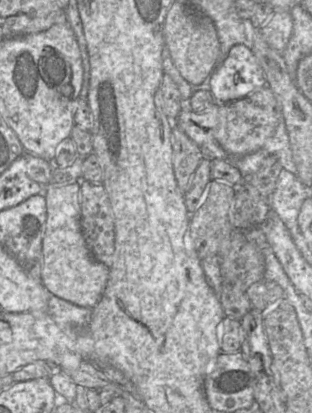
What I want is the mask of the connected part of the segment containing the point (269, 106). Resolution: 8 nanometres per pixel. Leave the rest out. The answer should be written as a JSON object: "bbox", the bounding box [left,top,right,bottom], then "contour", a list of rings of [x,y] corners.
{"bbox":[215,87,281,158],"contour":[[[262,87],[248,96],[219,106],[219,123],[215,141],[231,158],[239,158],[262,148],[281,121],[281,107],[268,87]]]}

